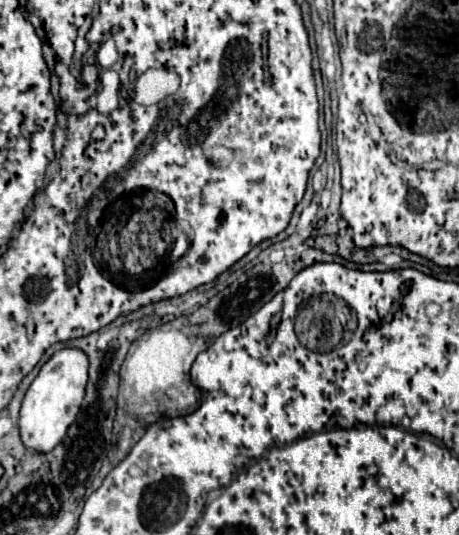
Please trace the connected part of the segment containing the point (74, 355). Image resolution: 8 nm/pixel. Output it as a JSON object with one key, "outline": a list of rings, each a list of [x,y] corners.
{"outline":[[[60,349],[56,351],[40,369],[38,377],[32,381],[20,409],[20,435],[26,447],[34,451],[48,453],[52,451],[62,437],[66,435],[68,427],[74,423],[88,381],[88,355],[80,349]]]}

